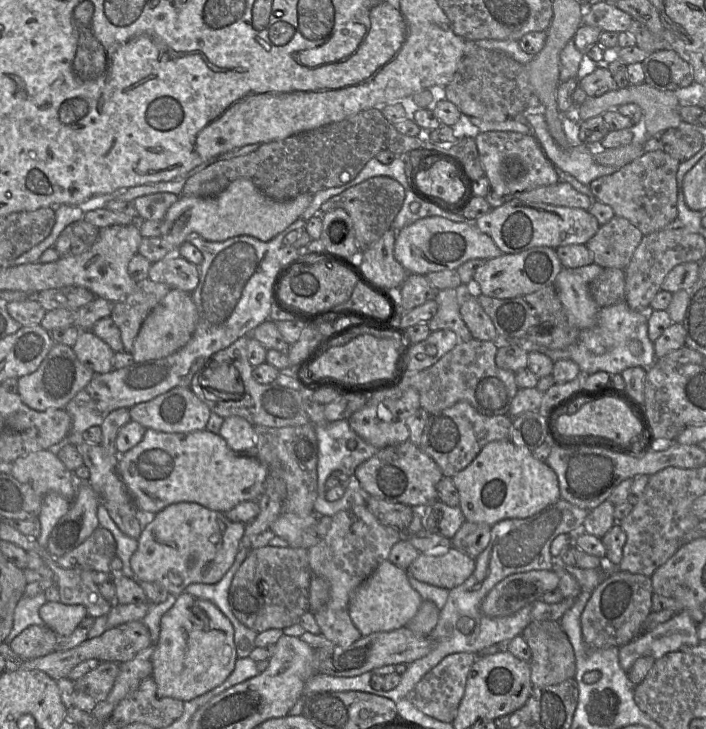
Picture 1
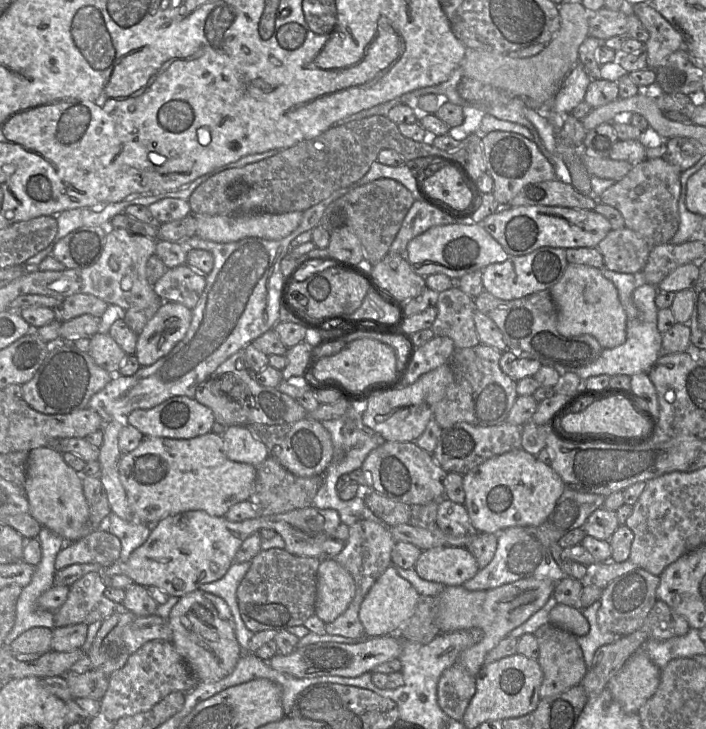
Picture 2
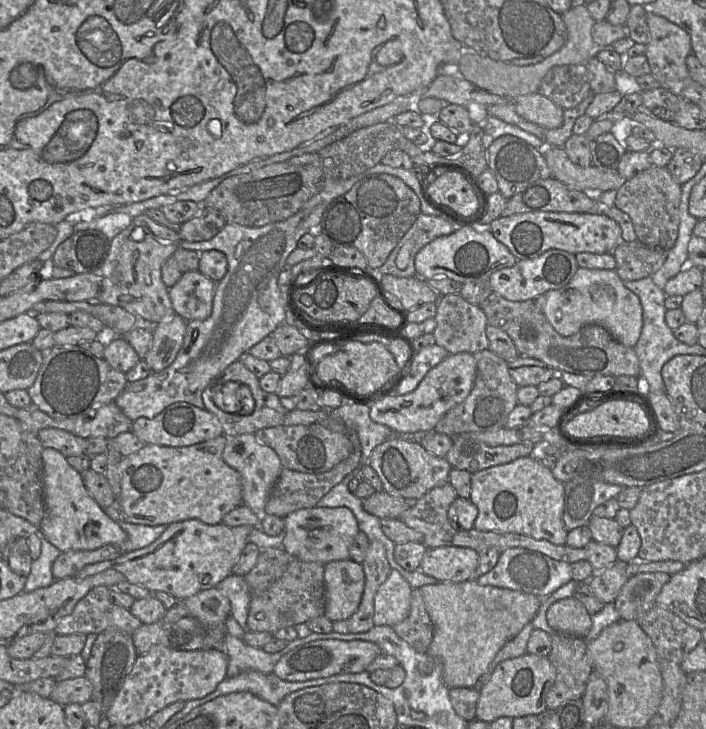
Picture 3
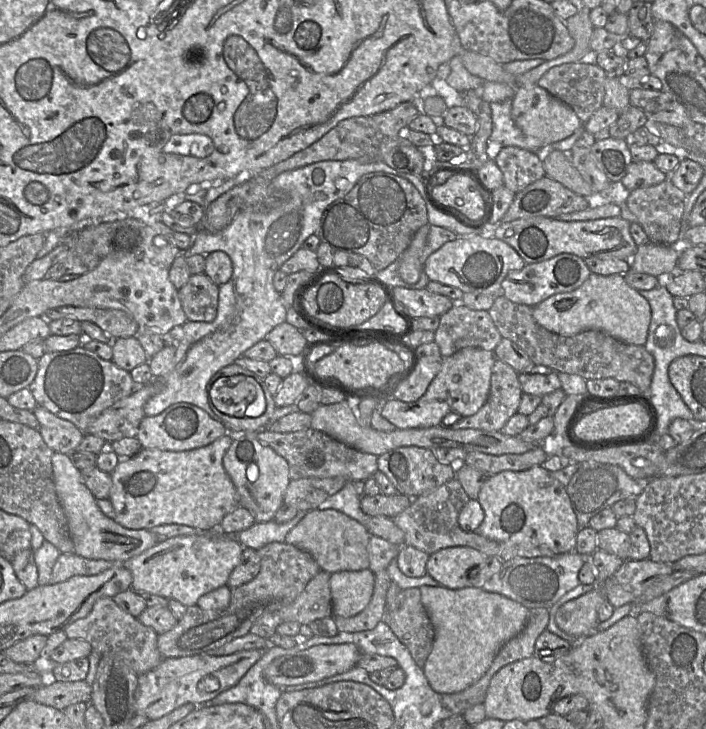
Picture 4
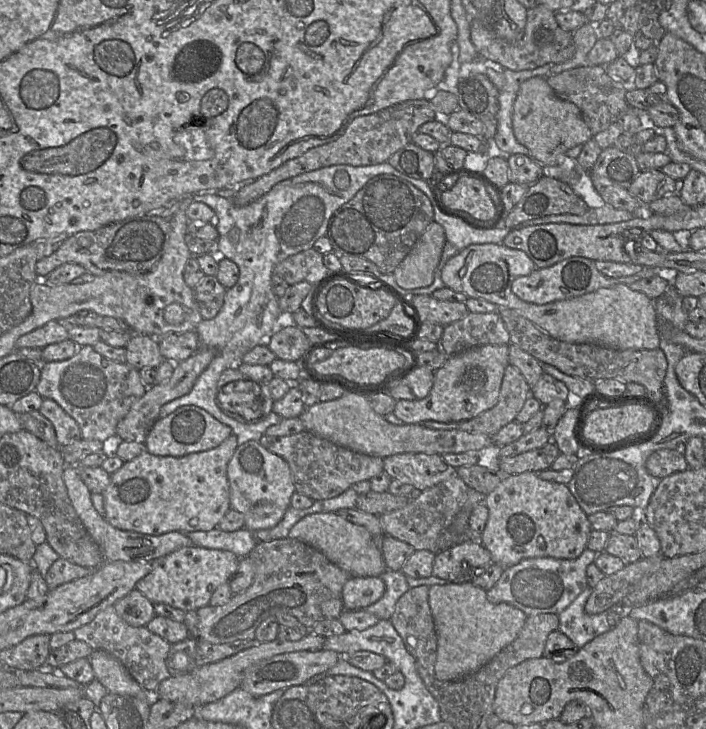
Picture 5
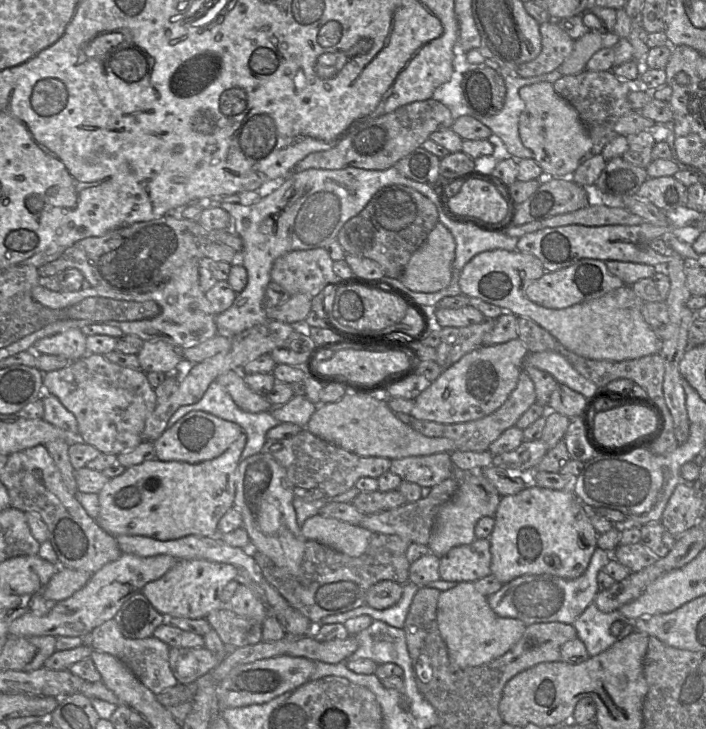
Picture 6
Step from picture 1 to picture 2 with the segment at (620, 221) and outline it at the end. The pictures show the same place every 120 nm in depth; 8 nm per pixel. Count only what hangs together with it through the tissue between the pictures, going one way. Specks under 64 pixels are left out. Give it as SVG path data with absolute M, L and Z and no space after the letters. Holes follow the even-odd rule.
M624 227L612 229L598 244L604 267L617 273L637 274L645 267L652 247L643 237Z

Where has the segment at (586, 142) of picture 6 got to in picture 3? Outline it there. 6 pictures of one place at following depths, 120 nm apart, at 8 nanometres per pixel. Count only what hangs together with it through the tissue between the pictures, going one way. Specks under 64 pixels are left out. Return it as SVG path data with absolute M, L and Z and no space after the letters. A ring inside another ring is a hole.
M539 92L517 97L513 102L521 117L547 130L563 123L564 109Z

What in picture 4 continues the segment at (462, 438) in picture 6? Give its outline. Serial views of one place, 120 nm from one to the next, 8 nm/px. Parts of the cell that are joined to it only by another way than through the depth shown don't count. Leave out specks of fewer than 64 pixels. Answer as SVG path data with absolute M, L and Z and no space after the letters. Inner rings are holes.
M496 359L485 404L474 415L449 420L443 426L452 429L501 431L506 422L518 413L523 394L518 374L510 365Z

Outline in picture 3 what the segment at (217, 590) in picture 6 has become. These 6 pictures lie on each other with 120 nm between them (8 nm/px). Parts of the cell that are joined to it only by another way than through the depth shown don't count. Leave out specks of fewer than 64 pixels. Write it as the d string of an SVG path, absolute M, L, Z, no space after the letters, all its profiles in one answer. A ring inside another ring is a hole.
M197 519L174 522L150 545L124 552L113 560L87 565L76 577L82 579L113 569L122 573L128 582L152 593L163 591L177 600L184 600L200 591L215 588L232 573L253 528L247 525L231 527L222 522L210 525Z

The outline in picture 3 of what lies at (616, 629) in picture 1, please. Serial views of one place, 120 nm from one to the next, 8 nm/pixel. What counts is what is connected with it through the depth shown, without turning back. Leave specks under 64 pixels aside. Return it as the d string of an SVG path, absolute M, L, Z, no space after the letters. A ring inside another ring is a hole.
M646 572L631 576L614 601L620 619L637 620L656 606L656 597L670 577L671 575L663 572Z

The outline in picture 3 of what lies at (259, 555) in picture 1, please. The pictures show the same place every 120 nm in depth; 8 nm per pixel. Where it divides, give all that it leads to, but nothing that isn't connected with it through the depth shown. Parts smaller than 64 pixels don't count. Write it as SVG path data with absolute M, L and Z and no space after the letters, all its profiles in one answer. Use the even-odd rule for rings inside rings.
M295 559L287 571L267 590L250 599L247 629L270 632L306 623L325 612L324 564Z

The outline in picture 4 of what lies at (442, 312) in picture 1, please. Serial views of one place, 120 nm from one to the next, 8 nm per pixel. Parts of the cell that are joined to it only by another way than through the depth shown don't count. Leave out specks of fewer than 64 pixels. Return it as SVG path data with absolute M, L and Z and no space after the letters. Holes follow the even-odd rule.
M462 303L440 316L434 337L443 358L463 348L494 351L502 338L488 311L472 310Z

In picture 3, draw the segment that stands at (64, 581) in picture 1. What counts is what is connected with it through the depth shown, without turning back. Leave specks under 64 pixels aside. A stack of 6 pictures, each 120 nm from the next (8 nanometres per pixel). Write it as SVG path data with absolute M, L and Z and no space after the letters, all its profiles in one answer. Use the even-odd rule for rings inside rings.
M97 586L91 589L75 605L73 611L60 619L54 631L57 635L100 634L106 630L118 630L129 635L142 625L142 622L132 615L129 609L115 605L109 598L110 588L107 586Z

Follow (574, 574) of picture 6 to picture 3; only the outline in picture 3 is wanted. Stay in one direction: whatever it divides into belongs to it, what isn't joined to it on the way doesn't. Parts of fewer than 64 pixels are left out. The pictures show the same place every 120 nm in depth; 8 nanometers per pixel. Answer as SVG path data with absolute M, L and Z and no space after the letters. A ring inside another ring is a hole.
M525 456L515 459L509 463L496 465L489 467L487 469L478 471L471 474L471 493L470 501L478 508L478 515L474 522L474 529L482 532L506 532L506 533L516 533L521 535L526 535L532 537L536 540L546 540L554 545L563 546L566 545L566 538L568 535L568 530L563 522L563 512L564 512L564 500L565 500L565 484L557 480L552 469L544 466L539 459L535 456Z

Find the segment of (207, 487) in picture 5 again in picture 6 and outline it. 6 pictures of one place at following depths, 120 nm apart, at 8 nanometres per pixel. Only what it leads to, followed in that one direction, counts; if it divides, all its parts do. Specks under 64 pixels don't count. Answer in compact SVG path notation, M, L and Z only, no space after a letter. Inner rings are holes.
M242 433L240 437L231 444L231 446L219 457L204 461L198 464L190 464L180 461L167 461L163 462L160 460L145 461L141 464L134 465L125 469L125 471L116 477L109 479L104 485L102 490L98 493L99 499L99 513L96 518L97 523L109 534L113 536L118 535L139 535L150 537L160 541L168 541L178 539L189 535L198 535L205 537L214 537L218 533L218 524L220 519L234 507L235 491L236 491L236 471L241 460L242 452L245 448L247 436Z

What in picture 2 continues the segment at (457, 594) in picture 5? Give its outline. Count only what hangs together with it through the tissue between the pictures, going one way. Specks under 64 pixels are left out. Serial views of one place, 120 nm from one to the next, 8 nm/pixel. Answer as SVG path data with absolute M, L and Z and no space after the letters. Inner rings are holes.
M521 579L500 587L469 591L463 586L445 586L437 597L436 625L440 633L450 633L459 630L478 628L483 632L482 639L464 650L457 664L470 675L476 676L484 665L486 655L498 645L510 632L527 621L540 610L553 595L556 583L549 579Z

